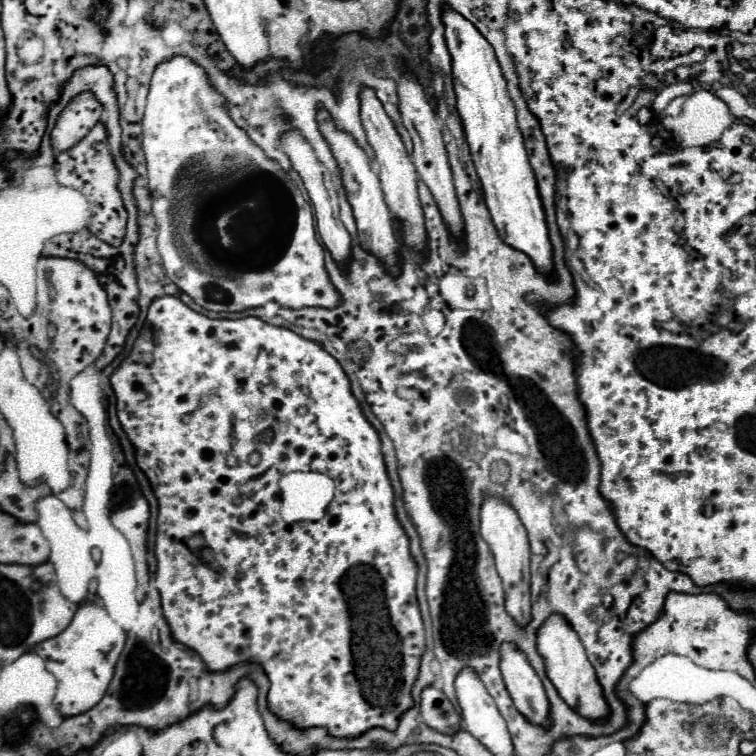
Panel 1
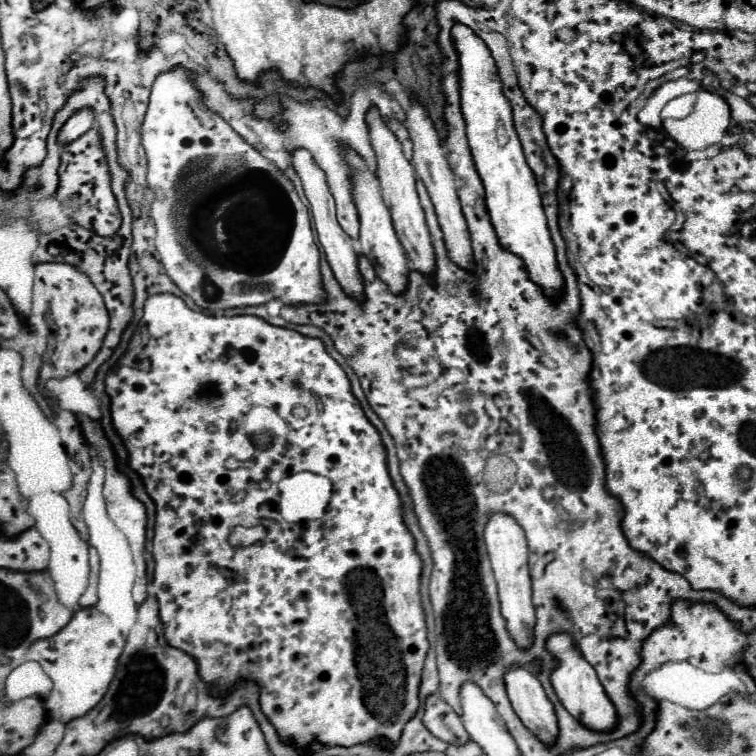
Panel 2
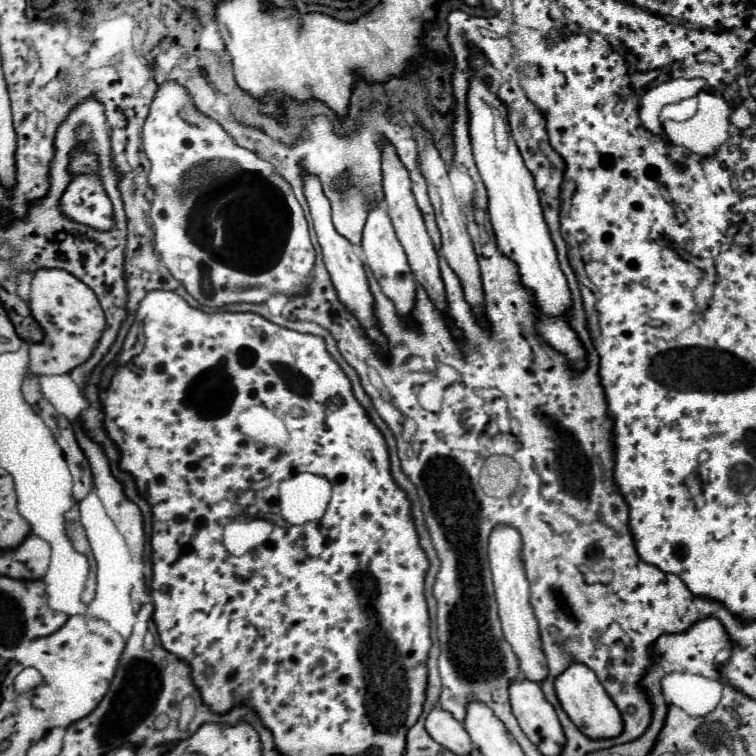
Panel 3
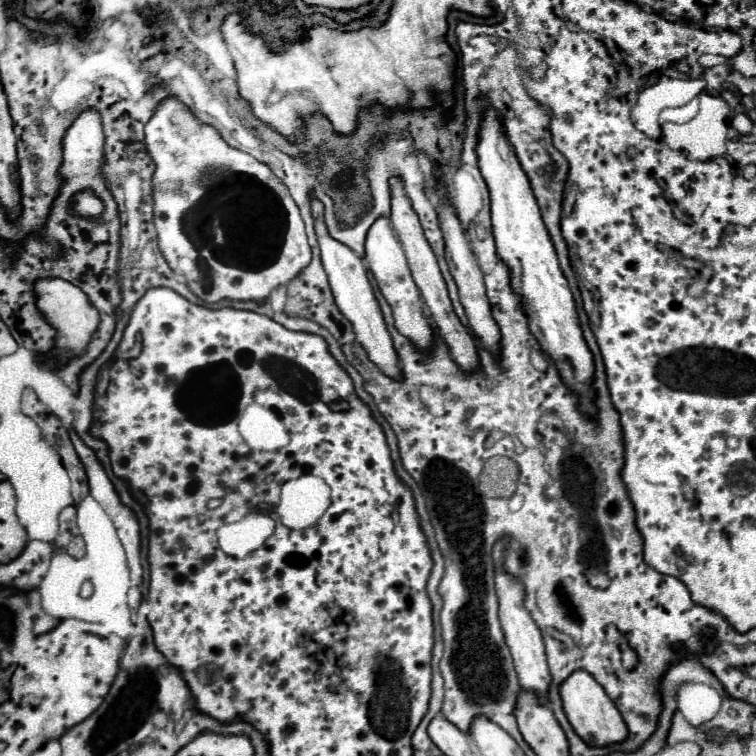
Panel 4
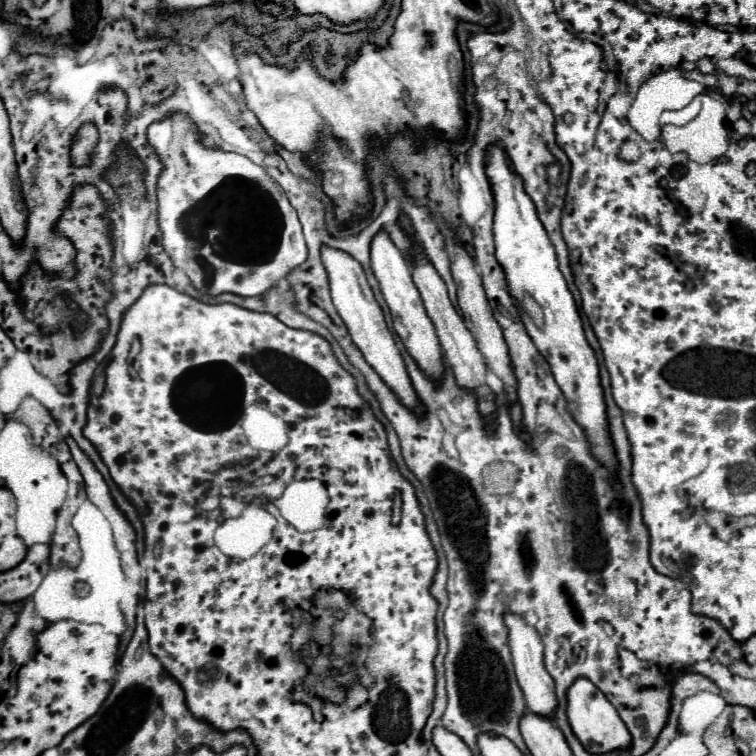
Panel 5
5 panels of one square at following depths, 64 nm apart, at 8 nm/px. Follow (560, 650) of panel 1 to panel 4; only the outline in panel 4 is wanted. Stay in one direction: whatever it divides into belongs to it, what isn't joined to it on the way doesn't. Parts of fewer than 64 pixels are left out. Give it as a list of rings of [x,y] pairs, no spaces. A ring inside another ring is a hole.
[[[576,670],[572,672],[562,684],[560,684],[560,698],[564,704],[564,712],[574,726],[576,734],[590,746],[606,746],[614,742],[622,742],[628,736],[628,728],[614,706],[614,702],[608,698],[604,688],[594,680],[592,674],[586,670]]]

